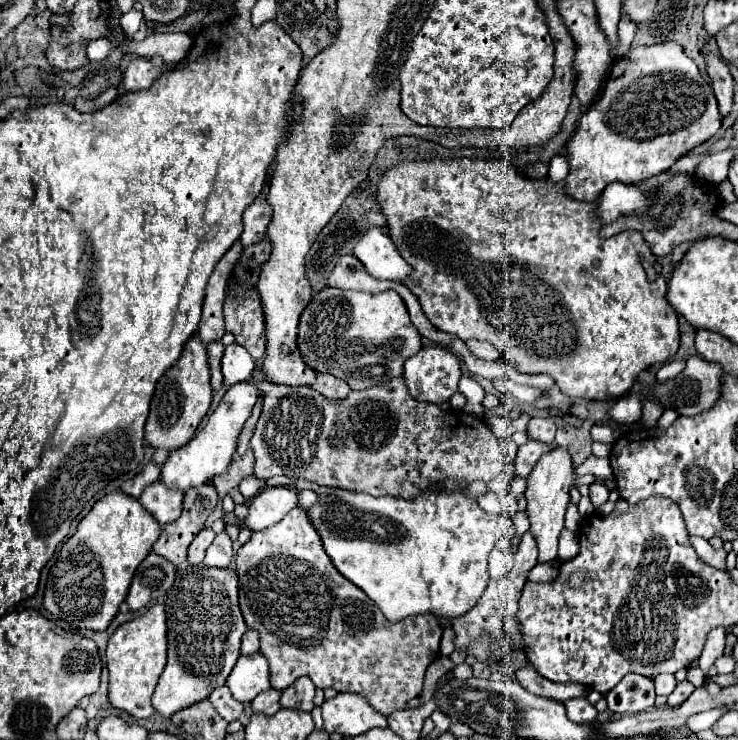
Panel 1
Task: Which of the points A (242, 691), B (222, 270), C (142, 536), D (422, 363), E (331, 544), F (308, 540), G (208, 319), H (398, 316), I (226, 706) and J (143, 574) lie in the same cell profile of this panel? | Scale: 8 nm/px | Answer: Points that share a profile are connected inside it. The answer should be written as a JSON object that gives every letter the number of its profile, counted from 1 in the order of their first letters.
{"A":1,"B":2,"C":3,"D":4,"E":5,"F":6,"G":2,"H":7,"I":8,"J":9}

